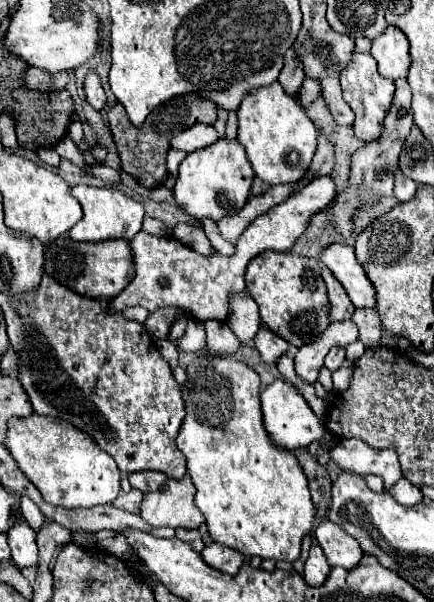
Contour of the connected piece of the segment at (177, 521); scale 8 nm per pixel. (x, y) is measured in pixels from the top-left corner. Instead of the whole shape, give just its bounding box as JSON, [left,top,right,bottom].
[140,473,204,529]

